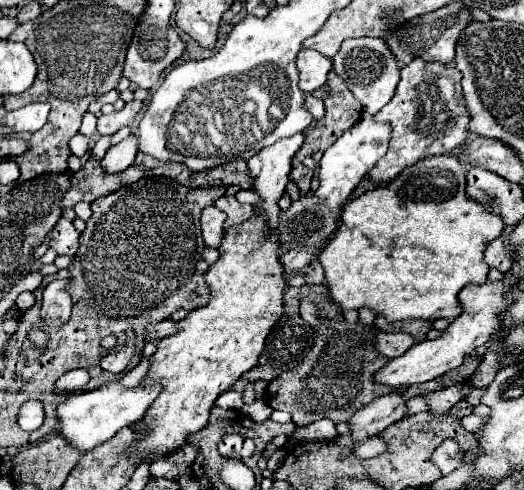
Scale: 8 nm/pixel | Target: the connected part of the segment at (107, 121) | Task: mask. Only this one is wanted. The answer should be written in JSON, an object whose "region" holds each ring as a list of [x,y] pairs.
{"region":[[[130,101],[120,111],[114,111],[110,115],[102,115],[98,119],[98,131],[100,131],[100,135],[112,135],[120,127],[130,125],[136,119],[136,115],[138,115],[140,109],[142,109],[142,101]]]}

